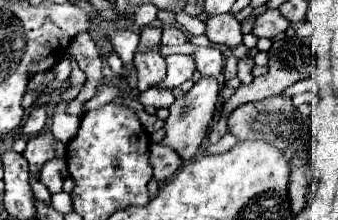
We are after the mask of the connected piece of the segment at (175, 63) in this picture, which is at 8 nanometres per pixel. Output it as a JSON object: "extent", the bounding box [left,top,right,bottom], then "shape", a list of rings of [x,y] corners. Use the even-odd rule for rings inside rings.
{"extent":[155,55,195,89],"shape":[[[169,55],[165,57],[165,61],[167,61],[167,77],[155,85],[159,89],[173,89],[183,85],[195,71],[195,63],[187,55]]]}

